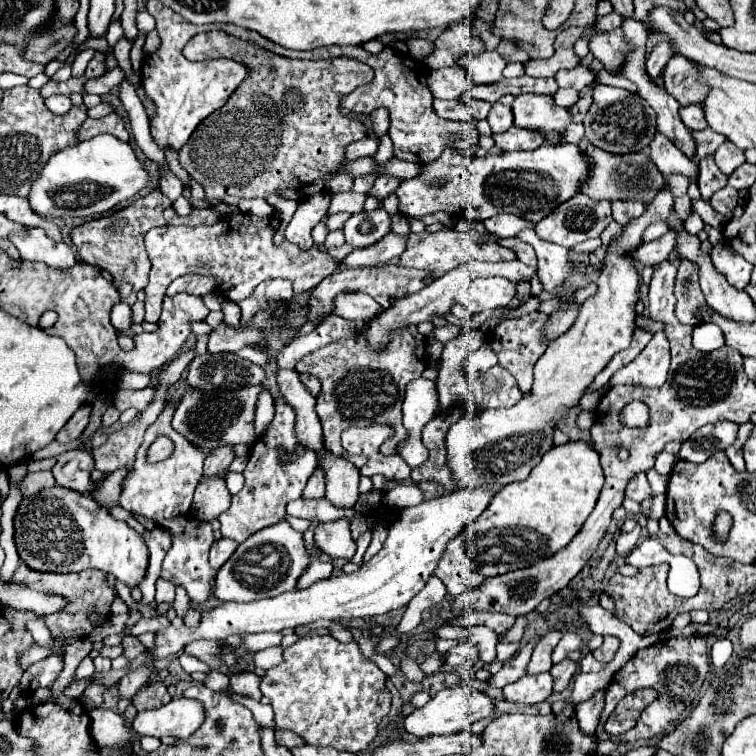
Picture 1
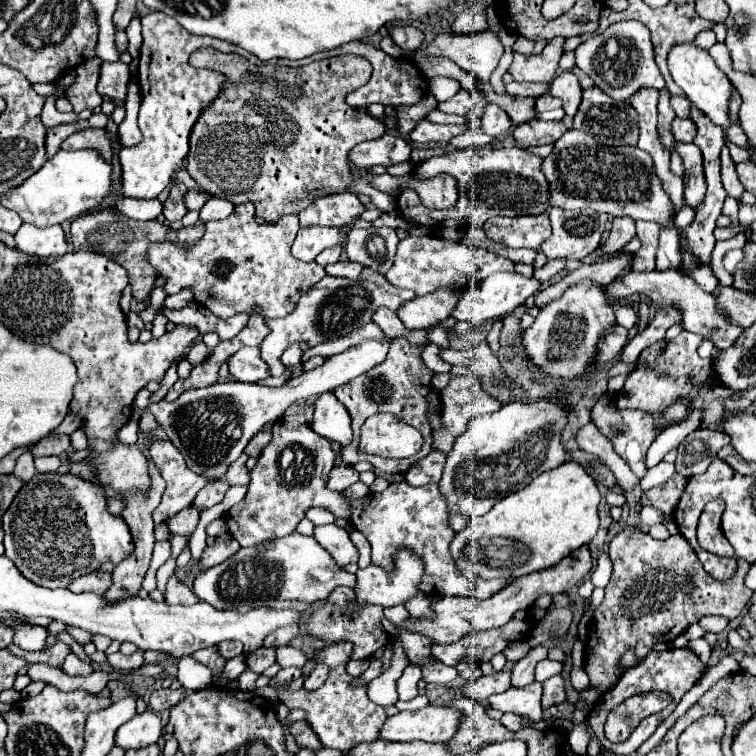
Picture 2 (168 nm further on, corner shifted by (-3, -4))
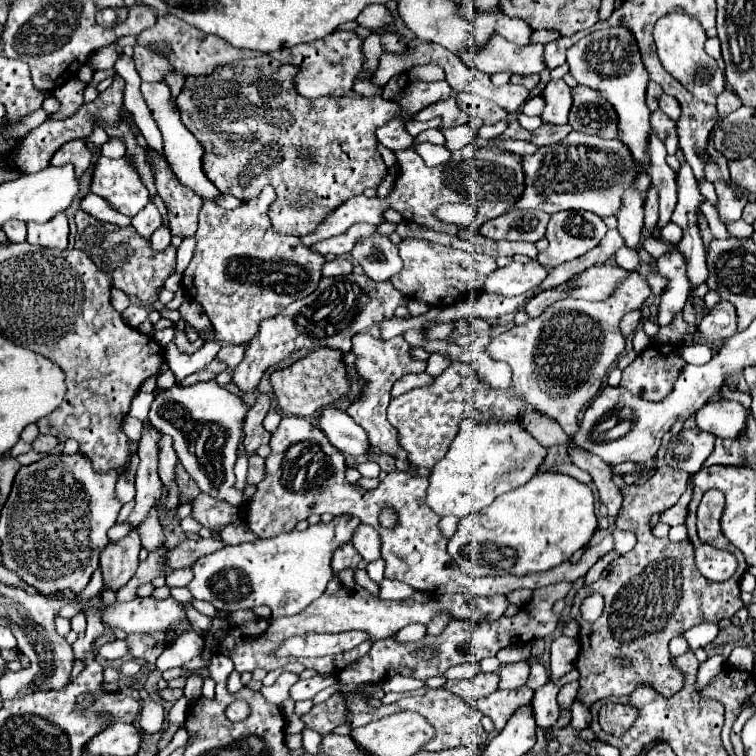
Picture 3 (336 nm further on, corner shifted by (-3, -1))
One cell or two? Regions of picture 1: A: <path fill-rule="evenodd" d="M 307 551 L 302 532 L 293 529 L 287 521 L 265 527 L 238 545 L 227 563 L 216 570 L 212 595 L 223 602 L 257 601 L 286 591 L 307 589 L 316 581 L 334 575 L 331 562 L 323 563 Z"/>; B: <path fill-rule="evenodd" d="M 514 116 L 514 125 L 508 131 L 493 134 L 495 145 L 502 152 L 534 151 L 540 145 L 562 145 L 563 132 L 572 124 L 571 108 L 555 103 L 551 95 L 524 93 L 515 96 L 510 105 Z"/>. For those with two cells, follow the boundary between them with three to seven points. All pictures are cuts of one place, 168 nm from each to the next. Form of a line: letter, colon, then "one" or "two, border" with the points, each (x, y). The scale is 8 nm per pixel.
A: two, border (313, 557), (296, 580), (296, 589)
B: two, border (514, 124), (529, 130), (536, 130), (543, 136), (544, 144)

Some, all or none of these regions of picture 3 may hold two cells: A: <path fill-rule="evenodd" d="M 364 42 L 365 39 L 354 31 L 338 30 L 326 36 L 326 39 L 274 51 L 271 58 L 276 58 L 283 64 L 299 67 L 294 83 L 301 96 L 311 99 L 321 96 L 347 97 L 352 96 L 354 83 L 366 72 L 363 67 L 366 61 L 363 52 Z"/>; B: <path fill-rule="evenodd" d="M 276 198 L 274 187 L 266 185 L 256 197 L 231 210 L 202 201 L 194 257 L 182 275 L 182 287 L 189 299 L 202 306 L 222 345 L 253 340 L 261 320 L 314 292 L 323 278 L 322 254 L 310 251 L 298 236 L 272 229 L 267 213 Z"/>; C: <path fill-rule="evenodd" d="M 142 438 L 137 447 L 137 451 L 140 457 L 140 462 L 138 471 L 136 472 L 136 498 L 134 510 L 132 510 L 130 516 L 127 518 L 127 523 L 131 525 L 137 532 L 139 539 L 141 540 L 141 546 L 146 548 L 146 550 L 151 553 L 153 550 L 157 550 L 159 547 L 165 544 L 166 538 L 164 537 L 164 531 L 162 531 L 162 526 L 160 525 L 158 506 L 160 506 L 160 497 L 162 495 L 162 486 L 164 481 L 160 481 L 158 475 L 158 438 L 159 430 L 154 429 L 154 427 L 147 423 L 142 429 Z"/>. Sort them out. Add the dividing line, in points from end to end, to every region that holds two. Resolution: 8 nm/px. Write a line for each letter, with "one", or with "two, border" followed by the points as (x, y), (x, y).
A: one
B: one
C: two, border (158, 498), (146, 511), (145, 517), (133, 527)

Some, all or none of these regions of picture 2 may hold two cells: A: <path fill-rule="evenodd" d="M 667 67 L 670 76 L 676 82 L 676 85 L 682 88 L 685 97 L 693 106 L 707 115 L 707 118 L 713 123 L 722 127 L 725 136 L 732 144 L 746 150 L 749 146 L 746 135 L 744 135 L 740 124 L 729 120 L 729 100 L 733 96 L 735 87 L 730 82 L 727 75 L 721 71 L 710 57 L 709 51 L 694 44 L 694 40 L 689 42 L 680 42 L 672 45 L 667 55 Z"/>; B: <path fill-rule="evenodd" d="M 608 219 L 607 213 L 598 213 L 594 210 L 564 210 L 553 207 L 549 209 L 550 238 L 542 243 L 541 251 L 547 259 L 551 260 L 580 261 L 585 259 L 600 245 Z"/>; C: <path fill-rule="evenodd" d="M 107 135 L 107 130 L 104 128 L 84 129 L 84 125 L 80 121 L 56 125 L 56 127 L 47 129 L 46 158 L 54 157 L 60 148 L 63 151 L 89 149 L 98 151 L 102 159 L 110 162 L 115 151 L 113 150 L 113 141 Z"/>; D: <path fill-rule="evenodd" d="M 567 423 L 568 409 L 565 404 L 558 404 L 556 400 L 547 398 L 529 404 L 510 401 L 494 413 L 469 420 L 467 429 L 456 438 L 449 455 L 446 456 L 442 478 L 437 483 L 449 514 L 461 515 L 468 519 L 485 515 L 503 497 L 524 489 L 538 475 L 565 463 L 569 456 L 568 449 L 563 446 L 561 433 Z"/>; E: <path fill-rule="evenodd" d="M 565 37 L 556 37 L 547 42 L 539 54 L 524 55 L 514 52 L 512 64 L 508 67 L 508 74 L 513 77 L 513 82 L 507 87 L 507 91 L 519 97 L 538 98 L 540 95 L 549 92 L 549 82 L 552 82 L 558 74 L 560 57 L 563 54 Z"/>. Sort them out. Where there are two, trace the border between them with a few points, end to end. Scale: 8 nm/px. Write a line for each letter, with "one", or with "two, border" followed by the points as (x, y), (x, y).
A: one
B: one
C: two, border (84, 129), (70, 134), (60, 144), (61, 147)
D: one
E: two, border (513, 82), (544, 81), (548, 84)

